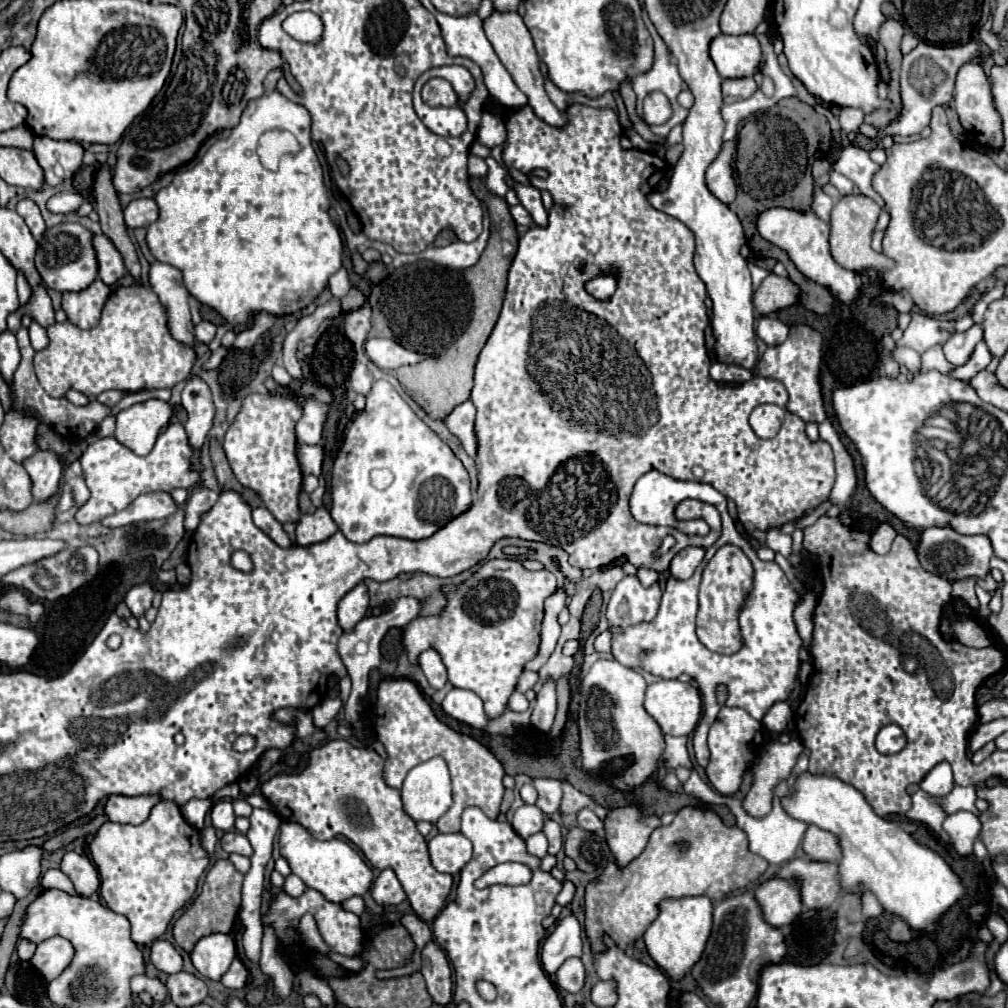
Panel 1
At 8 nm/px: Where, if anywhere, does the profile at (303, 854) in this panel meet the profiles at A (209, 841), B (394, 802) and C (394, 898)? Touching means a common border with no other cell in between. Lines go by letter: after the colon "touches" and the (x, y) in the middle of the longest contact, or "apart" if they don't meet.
A: apart
B: touches (308, 830)
C: touches (372, 884)

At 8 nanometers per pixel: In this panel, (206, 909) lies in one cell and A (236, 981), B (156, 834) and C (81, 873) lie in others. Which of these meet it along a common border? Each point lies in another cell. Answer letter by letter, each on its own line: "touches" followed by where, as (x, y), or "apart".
A: apart
B: touches (197, 891)
C: apart

